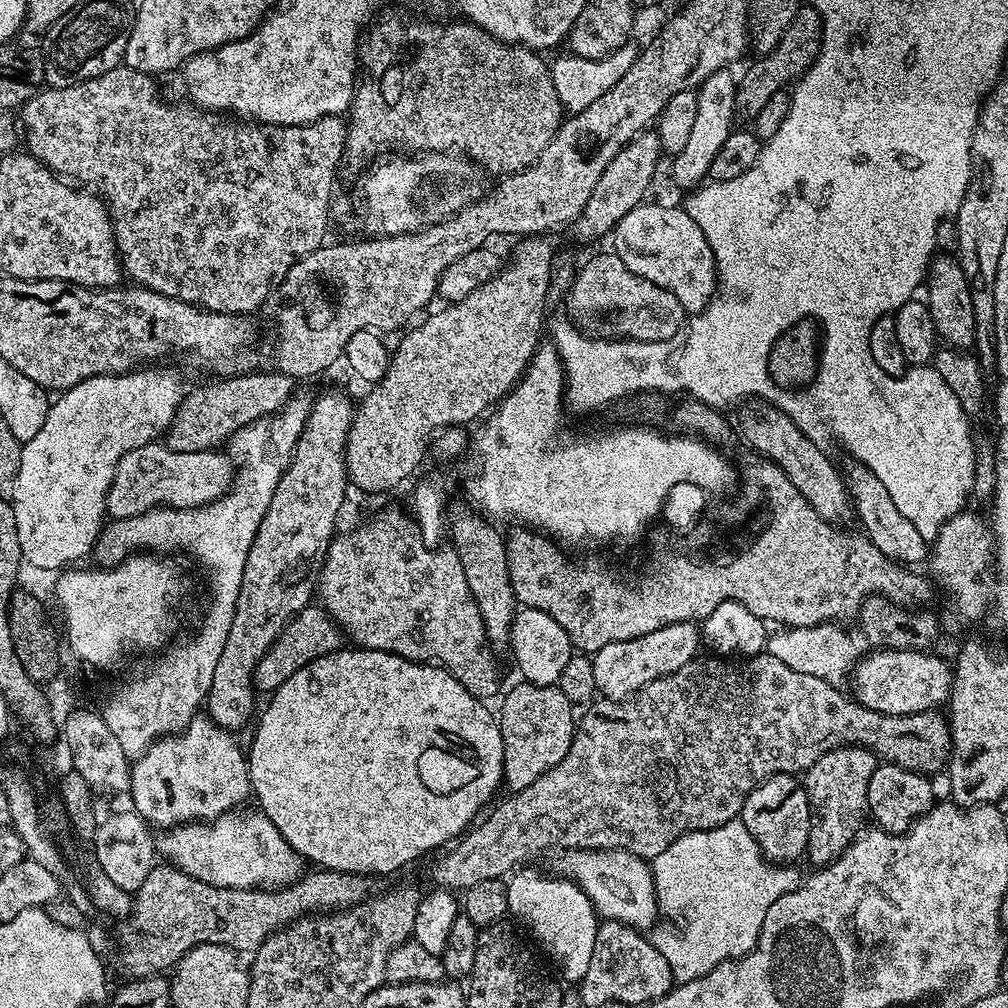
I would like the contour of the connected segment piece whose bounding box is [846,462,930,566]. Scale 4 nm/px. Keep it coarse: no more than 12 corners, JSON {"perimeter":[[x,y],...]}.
{"perimeter":[[865,464],[846,472],[864,535],[905,566],[920,566],[929,541],[894,506]]}

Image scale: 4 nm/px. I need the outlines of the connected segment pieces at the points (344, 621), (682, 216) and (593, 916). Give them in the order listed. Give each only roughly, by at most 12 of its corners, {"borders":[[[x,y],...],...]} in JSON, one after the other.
{"borders":[[[388,508],[328,545],[318,600],[353,645],[500,668],[452,546]],[[639,204],[610,233],[634,274],[685,313],[717,295],[701,221]],[[517,871],[511,919],[565,981],[594,955],[596,907],[573,880]]]}

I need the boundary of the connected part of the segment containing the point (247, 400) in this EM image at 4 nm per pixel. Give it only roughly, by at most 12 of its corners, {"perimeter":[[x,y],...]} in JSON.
{"perimeter":[[228,374],[185,395],[166,433],[175,452],[207,452],[275,416],[295,379]]}

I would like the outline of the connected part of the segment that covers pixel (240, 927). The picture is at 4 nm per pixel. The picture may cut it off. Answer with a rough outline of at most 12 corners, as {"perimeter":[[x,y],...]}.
{"perimeter":[[157,863],[119,925],[158,976],[199,944],[252,954],[303,916],[373,895],[356,872],[219,888]]}

